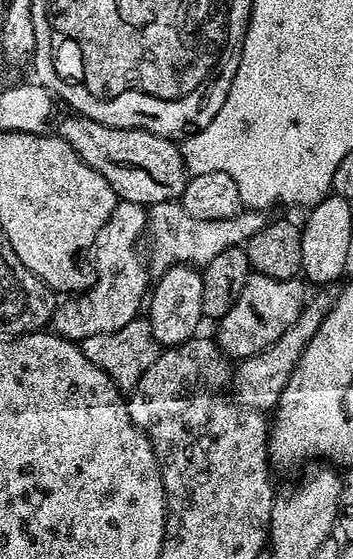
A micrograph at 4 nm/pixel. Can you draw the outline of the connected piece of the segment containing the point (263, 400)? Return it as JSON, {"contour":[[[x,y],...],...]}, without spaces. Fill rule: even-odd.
{"contour":[[[318,290],[307,299],[302,313],[276,338],[276,342],[270,348],[258,352],[255,356],[248,356],[237,361],[232,372],[232,396],[237,403],[244,408],[254,408],[257,412],[265,413],[273,409],[278,403],[284,386],[288,386],[288,378],[292,378],[292,370],[296,370],[296,362],[300,362],[300,354],[304,354],[306,344],[312,342],[312,336],[324,322],[324,318],[330,312],[336,299],[335,293],[330,290]]]}

